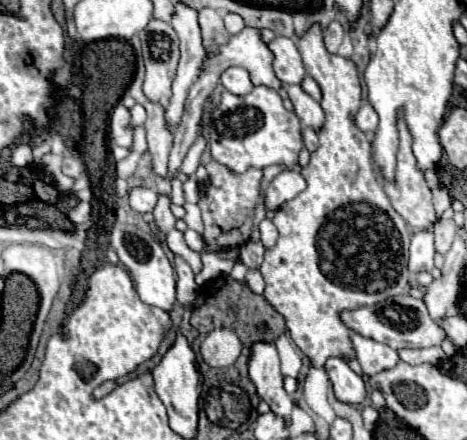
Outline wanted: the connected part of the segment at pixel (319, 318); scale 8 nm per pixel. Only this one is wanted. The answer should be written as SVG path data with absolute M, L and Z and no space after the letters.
M318 25L310 27L302 37L296 39L296 43L306 73L322 89L320 105L326 113L326 123L320 131L318 151L312 153L308 167L302 169L308 187L294 199L286 201L272 219L274 225L278 227L280 237L272 249L266 249L260 271L266 281L264 299L286 319L286 327L294 343L310 359L310 363L324 367L328 357L354 359L354 347L350 341L352 329L348 329L340 319L340 313L344 309L376 305L386 297L402 295L406 291L410 229L406 221L390 205L390 199L382 189L382 183L376 181L376 173L372 167L370 139L354 125L354 115L360 109L360 97L362 97L354 63L350 59L326 51L322 41L322 29Z

